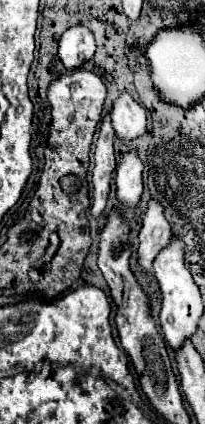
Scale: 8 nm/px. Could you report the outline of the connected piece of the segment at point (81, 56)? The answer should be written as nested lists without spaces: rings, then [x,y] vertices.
[[[74,25],[62,35],[58,55],[66,69],[78,69],[94,57],[94,51],[96,51],[96,41],[92,31],[84,25]]]

